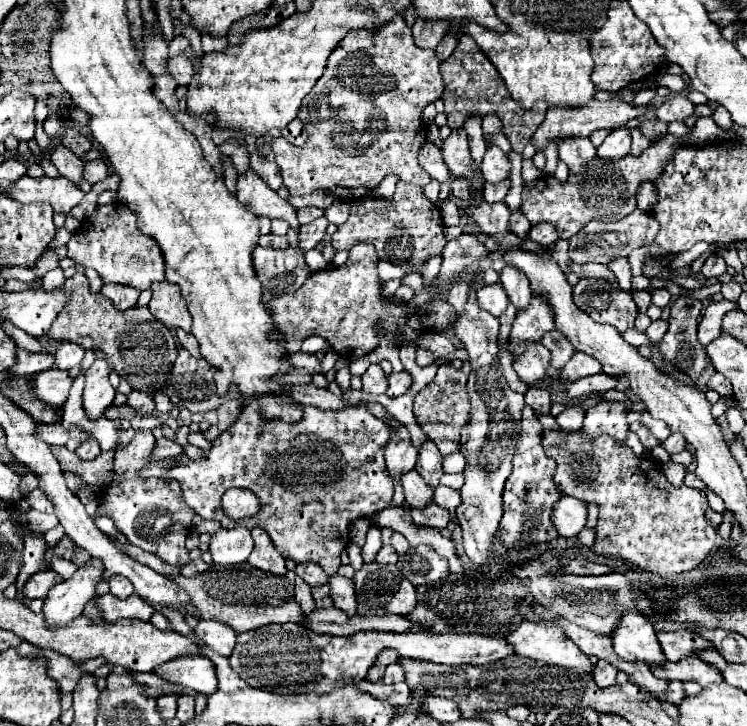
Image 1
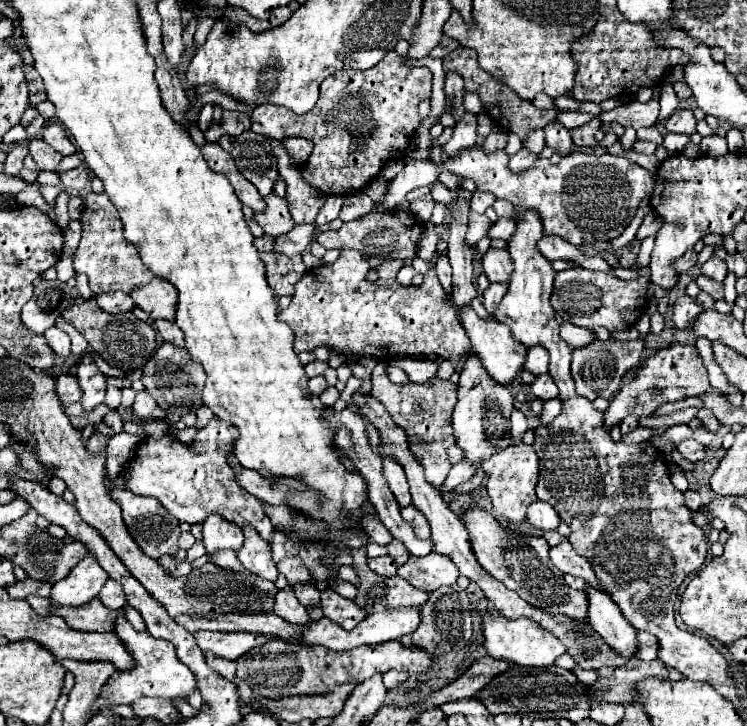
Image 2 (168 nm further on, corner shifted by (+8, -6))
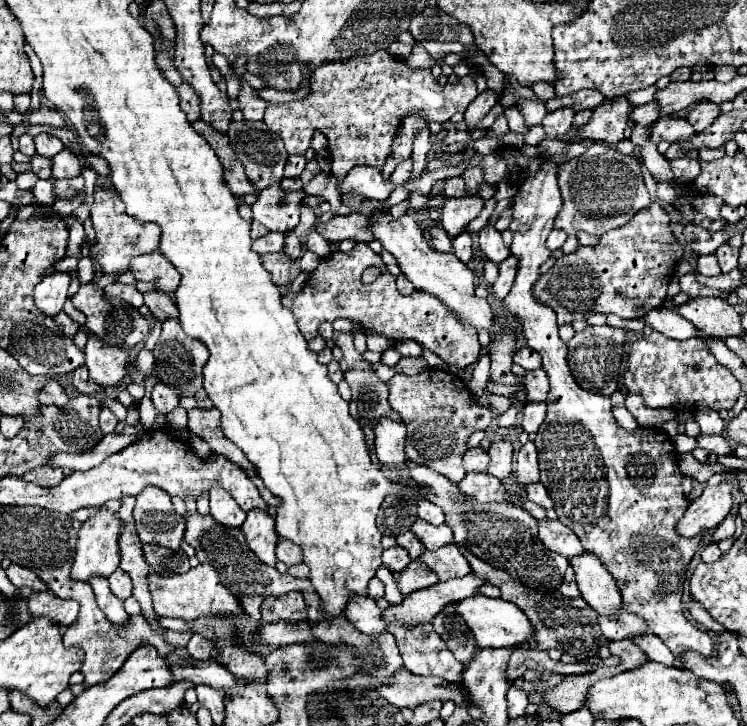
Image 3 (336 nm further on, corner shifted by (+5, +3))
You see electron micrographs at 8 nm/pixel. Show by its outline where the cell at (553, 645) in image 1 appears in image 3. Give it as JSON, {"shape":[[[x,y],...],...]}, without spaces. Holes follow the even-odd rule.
{"shape":[[[473,595],[469,599],[463,599],[457,603],[455,609],[465,623],[469,625],[469,629],[473,631],[477,645],[479,647],[487,647],[487,649],[497,649],[497,647],[515,647],[521,643],[533,643],[535,641],[535,627],[531,625],[531,621],[527,619],[527,615],[513,603],[501,599],[501,597],[487,597],[487,595]]]}

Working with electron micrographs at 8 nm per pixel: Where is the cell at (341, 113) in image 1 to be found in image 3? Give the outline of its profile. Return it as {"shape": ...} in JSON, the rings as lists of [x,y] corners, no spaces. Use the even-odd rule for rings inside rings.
{"shape":[[[377,51],[373,55],[349,59],[345,63],[327,63],[319,67],[313,73],[313,85],[311,93],[305,99],[279,103],[279,105],[267,105],[265,109],[265,124],[270,131],[277,132],[283,140],[288,155],[303,155],[310,147],[313,131],[319,129],[327,137],[327,149],[331,157],[331,175],[337,179],[343,179],[347,171],[351,171],[355,165],[369,165],[369,167],[383,167],[385,159],[389,155],[389,147],[393,141],[393,135],[397,133],[397,127],[401,125],[403,117],[409,113],[421,113],[429,121],[445,123],[455,113],[463,113],[467,105],[477,97],[475,79],[471,75],[461,78],[457,85],[445,85],[441,87],[431,73],[431,67],[415,69],[409,67],[405,61],[393,61],[387,51]]]}

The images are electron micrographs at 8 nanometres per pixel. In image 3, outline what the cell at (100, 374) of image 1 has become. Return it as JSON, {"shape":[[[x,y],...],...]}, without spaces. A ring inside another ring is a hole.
{"shape":[[[89,337],[85,347],[85,365],[89,367],[89,379],[93,379],[93,383],[103,389],[115,387],[127,373],[127,353]]]}

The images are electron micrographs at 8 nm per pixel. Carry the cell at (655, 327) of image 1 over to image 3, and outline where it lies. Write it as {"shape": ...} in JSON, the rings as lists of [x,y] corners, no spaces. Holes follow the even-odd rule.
{"shape":[[[589,325],[585,331],[575,333],[575,337],[567,343],[569,347],[567,363],[571,367],[575,381],[585,391],[593,391],[599,395],[615,393],[619,389],[619,373],[621,373],[625,341],[627,341],[627,331],[609,325]]]}

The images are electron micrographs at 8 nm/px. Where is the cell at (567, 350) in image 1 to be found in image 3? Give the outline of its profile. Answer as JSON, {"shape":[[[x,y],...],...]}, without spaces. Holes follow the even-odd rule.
{"shape":[[[521,347],[513,355],[513,363],[521,365],[525,369],[539,369],[541,367],[541,355],[537,355],[537,351],[533,351],[531,347]]]}

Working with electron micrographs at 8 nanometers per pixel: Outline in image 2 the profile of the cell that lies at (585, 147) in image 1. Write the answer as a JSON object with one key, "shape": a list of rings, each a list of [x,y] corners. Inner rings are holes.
{"shape":[[[558,120],[550,122],[544,128],[544,134],[546,134],[546,146],[552,148],[554,152],[564,152],[574,146],[574,142],[570,138],[570,130],[566,130]]]}

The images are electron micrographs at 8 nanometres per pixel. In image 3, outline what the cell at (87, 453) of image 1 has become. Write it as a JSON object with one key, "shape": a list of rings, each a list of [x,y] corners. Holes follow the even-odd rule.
{"shape":[[[103,407],[103,411],[101,411],[101,415],[99,415],[99,425],[101,425],[101,431],[107,435],[107,433],[113,433],[113,429],[115,429],[115,425],[117,425],[117,417],[107,409],[107,407]]]}

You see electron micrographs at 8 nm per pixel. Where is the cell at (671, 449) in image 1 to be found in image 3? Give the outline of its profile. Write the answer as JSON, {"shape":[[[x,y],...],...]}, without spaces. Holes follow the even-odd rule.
{"shape":[[[699,435],[697,437],[697,447],[707,449],[715,455],[729,455],[731,453],[731,445],[723,435]]]}

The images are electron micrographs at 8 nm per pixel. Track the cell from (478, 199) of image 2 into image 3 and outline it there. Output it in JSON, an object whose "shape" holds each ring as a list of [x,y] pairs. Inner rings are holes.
{"shape":[[[465,197],[465,199],[445,199],[441,211],[441,223],[449,237],[459,235],[469,221],[473,221],[481,209],[485,207],[485,199],[481,197]]]}

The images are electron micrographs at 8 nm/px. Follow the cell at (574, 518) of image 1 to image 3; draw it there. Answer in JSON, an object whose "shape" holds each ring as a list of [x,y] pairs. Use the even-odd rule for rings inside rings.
{"shape":[[[533,483],[529,487],[525,487],[525,497],[537,505],[541,505],[543,509],[553,509],[553,501],[547,495],[547,489],[541,483]]]}

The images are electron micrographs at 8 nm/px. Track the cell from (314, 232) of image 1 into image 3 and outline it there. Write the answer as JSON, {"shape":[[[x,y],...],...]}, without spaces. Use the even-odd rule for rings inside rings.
{"shape":[[[269,233],[257,241],[253,241],[253,251],[263,255],[269,251],[283,251],[285,247],[285,233]]]}

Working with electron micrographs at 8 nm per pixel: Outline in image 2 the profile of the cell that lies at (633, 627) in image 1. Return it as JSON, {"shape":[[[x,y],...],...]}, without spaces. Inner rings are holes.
{"shape":[[[586,586],[584,588],[588,598],[588,620],[594,630],[606,640],[606,644],[624,658],[634,654],[636,646],[636,628],[626,622],[620,608],[614,600],[598,588]]]}

